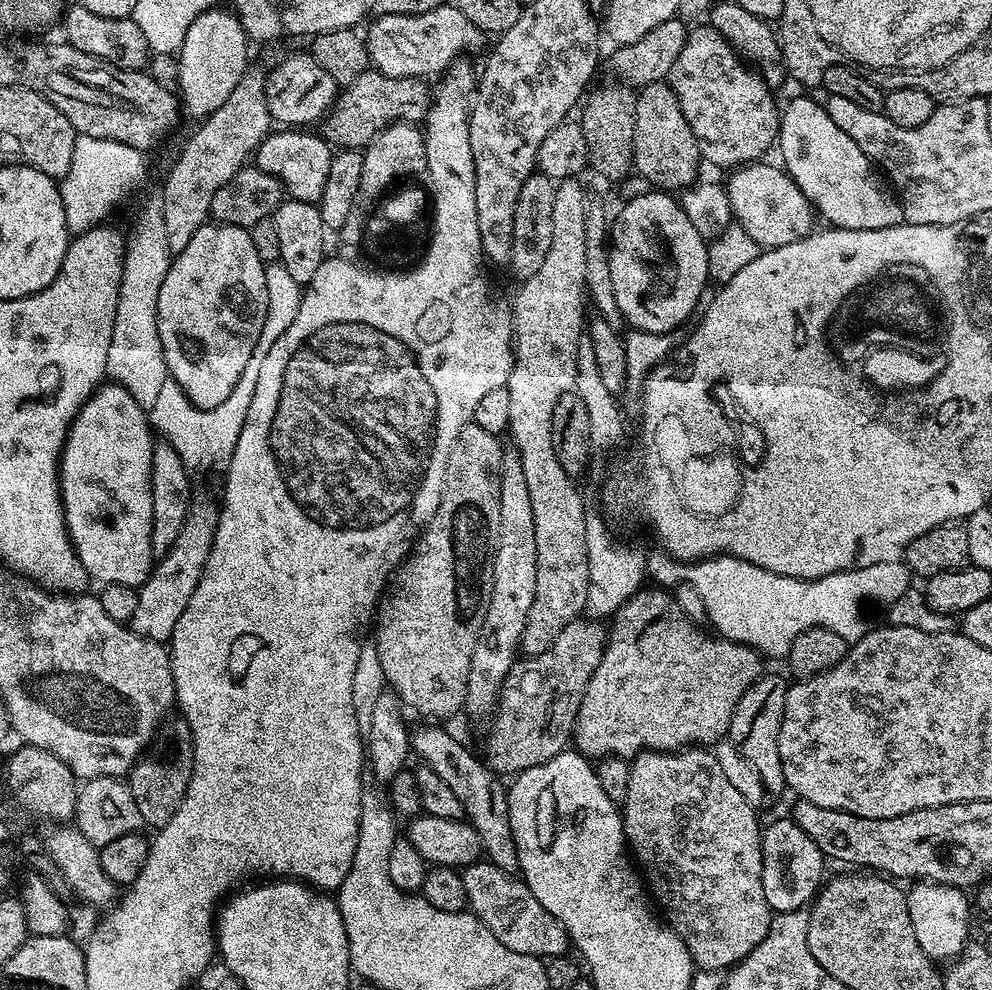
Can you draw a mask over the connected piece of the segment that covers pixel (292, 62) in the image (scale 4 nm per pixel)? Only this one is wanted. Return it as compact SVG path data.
M307 51L288 56L267 77L266 106L273 121L280 126L312 126L319 121L332 106L338 95L338 85L322 66Z

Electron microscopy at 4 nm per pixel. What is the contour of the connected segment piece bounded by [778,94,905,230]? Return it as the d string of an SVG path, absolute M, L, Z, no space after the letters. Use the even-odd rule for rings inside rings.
M804 94L804 96L796 96L788 105L782 108L780 112L780 131L778 137L778 150L780 148L780 156L782 161L782 167L785 172L791 176L793 182L795 182L802 190L802 194L806 194L806 198L812 204L813 209L817 213L820 212L828 219L827 223L834 228L845 228L846 230L886 230L890 226L898 226L899 224L905 223L904 211L900 205L899 200L896 198L896 193L886 183L885 177L881 175L879 171L874 167L871 160L869 160L866 154L862 154L862 150L858 150L858 142L853 142L846 133L839 128L834 121L830 119L830 114L825 110L823 104L814 102L811 95Z

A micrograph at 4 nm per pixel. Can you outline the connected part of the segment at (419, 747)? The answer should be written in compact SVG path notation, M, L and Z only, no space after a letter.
M420 722L420 724L411 729L410 732L410 748L413 753L416 752L421 756L423 767L434 770L434 774L438 774L438 778L442 778L442 782L446 782L446 786L450 786L450 790L454 790L454 794L458 797L458 802L462 802L462 810L466 817L467 823L472 825L473 830L478 834L480 846L483 855L488 863L498 866L498 870L512 874L519 869L518 854L516 853L516 843L514 842L514 830L510 830L510 814L508 813L508 793L505 785L500 785L501 777L488 767L487 763L479 755L475 756L466 745L460 740L455 740L450 733L444 729L444 726L436 726L440 728L431 728L431 723Z

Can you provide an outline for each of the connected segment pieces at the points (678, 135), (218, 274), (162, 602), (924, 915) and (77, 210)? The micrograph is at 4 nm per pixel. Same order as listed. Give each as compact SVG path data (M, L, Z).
M659 80L636 92L632 163L635 171L660 190L683 190L697 183L702 159L694 132L670 84Z
M205 222L196 231L194 238L190 238L190 242L186 242L186 250L175 253L171 257L166 270L166 278L162 282L162 290L158 290L158 314L156 315L158 338L162 342L162 354L166 358L170 379L178 382L178 386L182 386L186 398L190 398L190 402L195 408L213 408L219 406L221 402L226 402L226 398L230 398L230 390L234 390L234 386L238 386L238 378L242 378L242 370L246 370L246 362L250 362L250 358L254 354L258 334L262 334L262 322L266 322L265 267L265 261L258 258L258 250L254 250L254 242L249 229L215 222Z
M193 499L192 508L182 526L182 534L178 534L178 542L174 542L171 550L155 561L151 576L138 589L134 607L130 612L132 631L142 638L171 641L174 625L178 618L182 618L182 610L186 610L186 602L190 602L190 597L194 595L194 590L202 578L202 570L212 549L219 521L220 513L215 503L212 505L208 500Z
M916 882L907 889L914 938L934 962L951 962L968 947L968 896L963 887L943 882Z
M77 135L74 156L70 158L70 170L66 170L59 181L69 233L79 234L107 221L104 219L143 182L148 172L144 156L141 149L126 146L122 142Z

